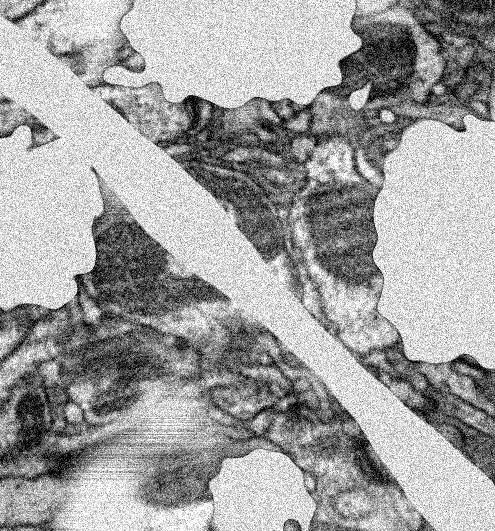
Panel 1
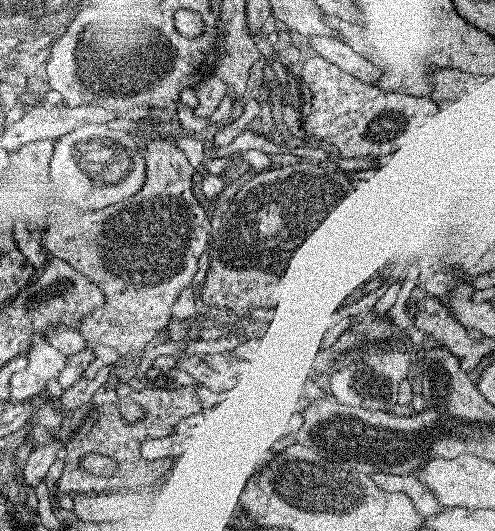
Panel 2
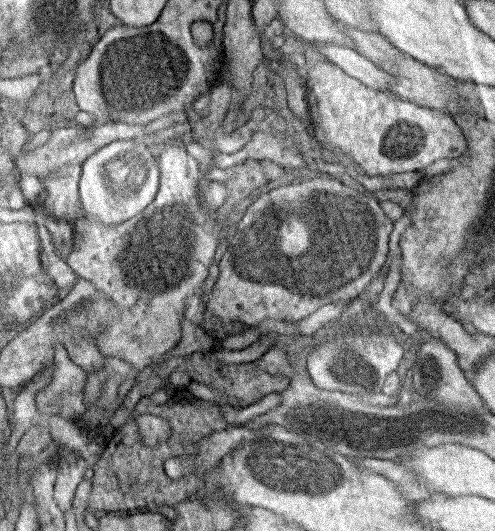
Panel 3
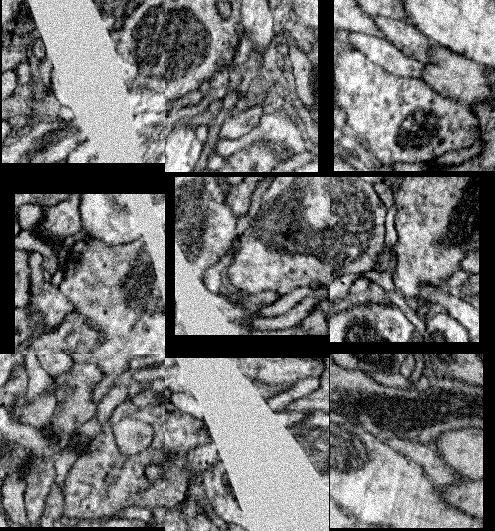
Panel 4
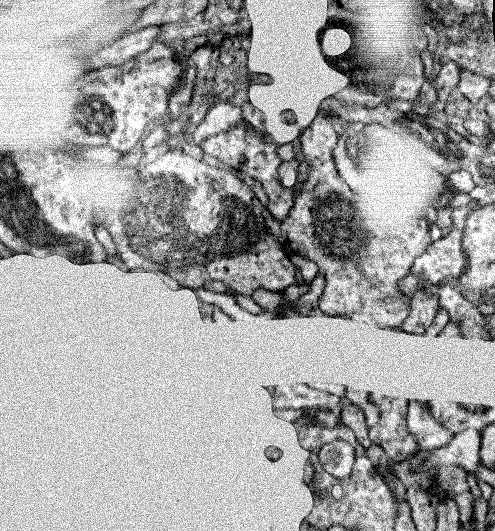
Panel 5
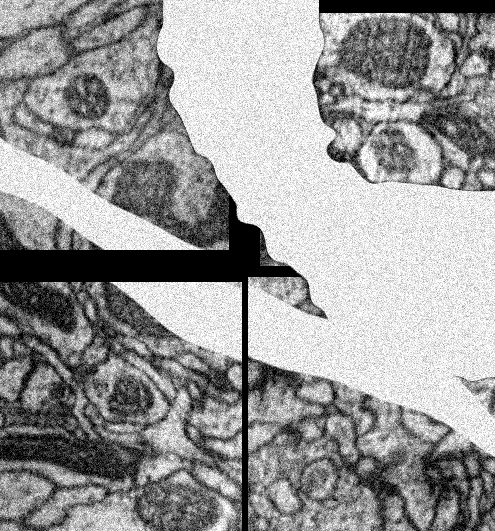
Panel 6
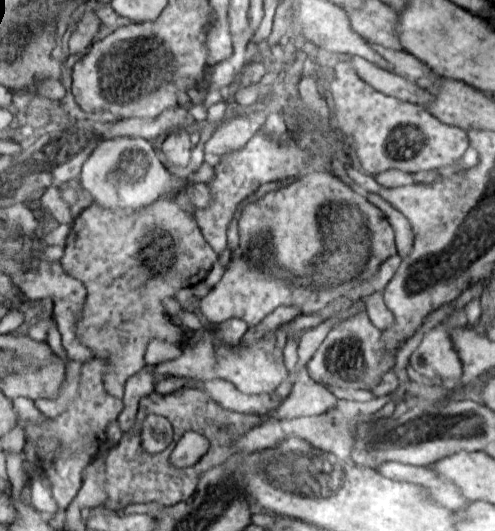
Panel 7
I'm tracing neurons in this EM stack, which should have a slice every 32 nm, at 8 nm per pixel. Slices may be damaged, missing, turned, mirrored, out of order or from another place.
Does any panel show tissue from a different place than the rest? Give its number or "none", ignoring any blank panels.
none

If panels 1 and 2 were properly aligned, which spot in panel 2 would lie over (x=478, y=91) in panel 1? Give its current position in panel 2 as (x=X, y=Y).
(x=15, y=98)

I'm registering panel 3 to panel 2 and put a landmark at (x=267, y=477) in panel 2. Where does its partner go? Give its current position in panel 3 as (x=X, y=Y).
(x=239, y=455)

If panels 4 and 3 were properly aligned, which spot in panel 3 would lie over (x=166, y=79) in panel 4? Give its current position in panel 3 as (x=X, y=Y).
(x=146, y=101)

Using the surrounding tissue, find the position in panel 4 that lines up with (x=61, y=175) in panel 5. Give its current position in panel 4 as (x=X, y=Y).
(x=425, y=185)

